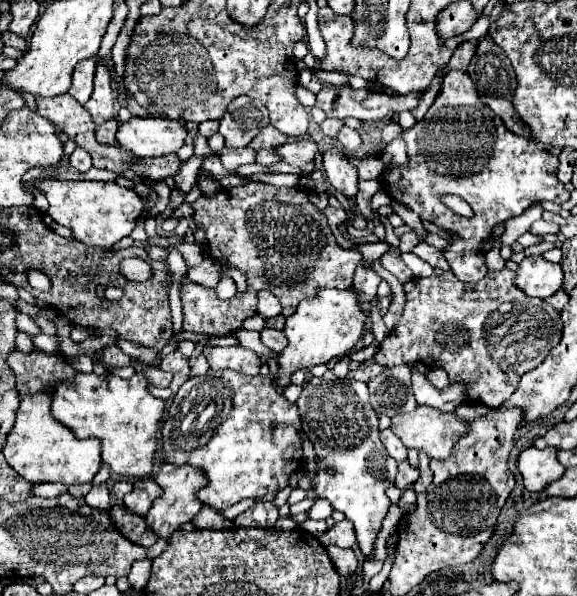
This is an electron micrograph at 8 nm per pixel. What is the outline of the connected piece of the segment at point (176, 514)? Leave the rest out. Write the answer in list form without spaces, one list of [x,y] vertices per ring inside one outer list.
[[[164,464],[156,476],[156,482],[164,488],[164,496],[160,496],[152,508],[148,510],[146,514],[146,522],[148,526],[152,526],[152,530],[156,530],[156,534],[160,538],[168,538],[180,524],[184,522],[190,522],[198,512],[200,508],[204,506],[200,500],[198,500],[198,490],[200,486],[204,488],[208,484],[208,478],[204,476],[204,470],[200,470],[198,466],[178,466],[178,464]]]

